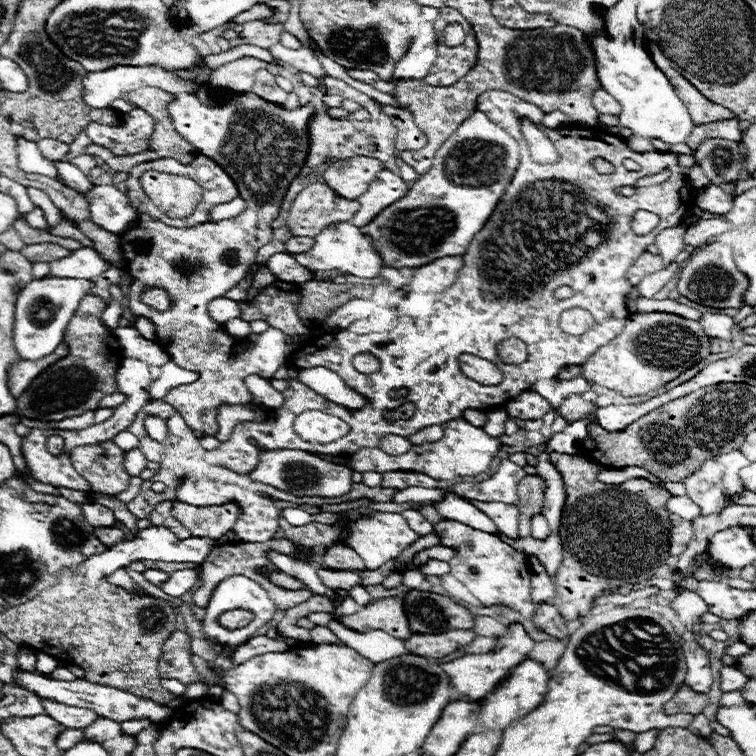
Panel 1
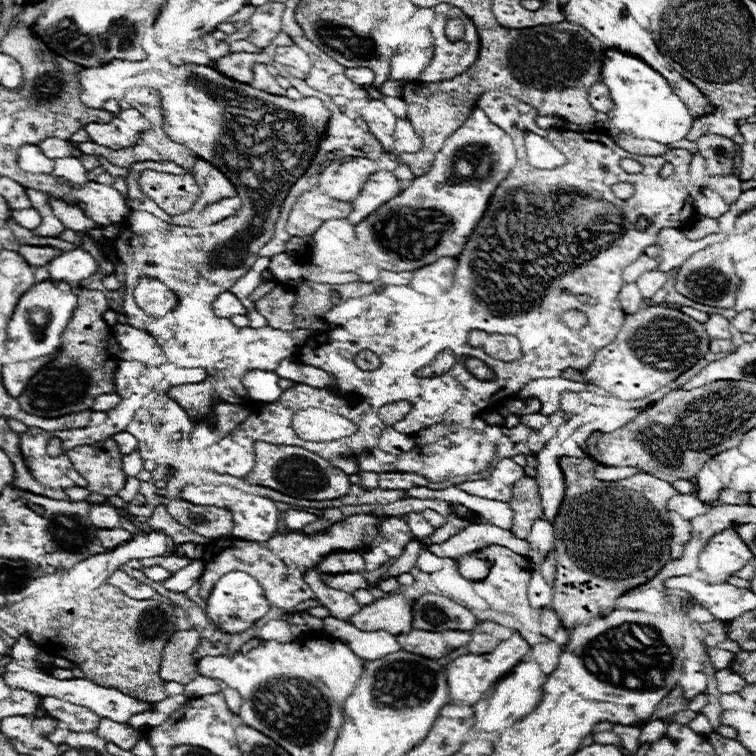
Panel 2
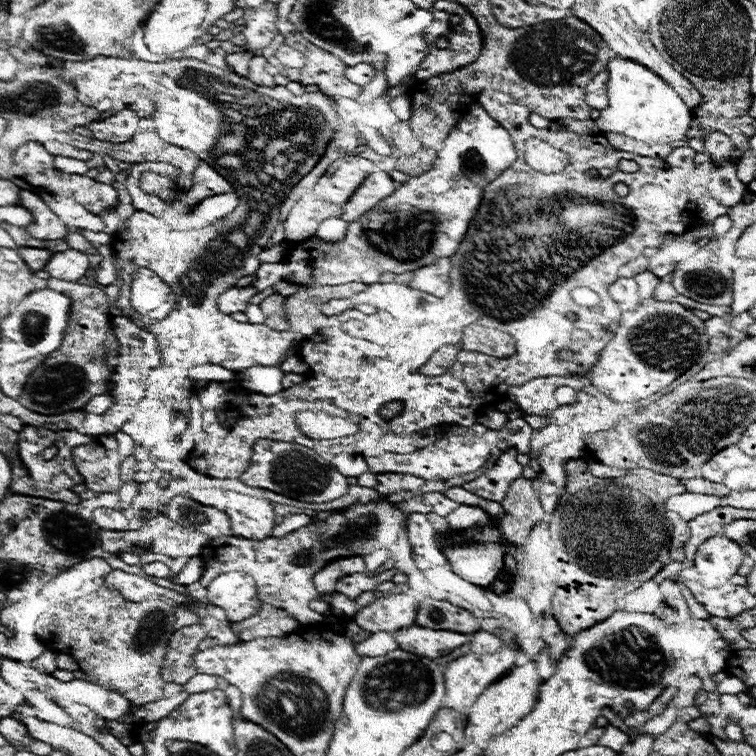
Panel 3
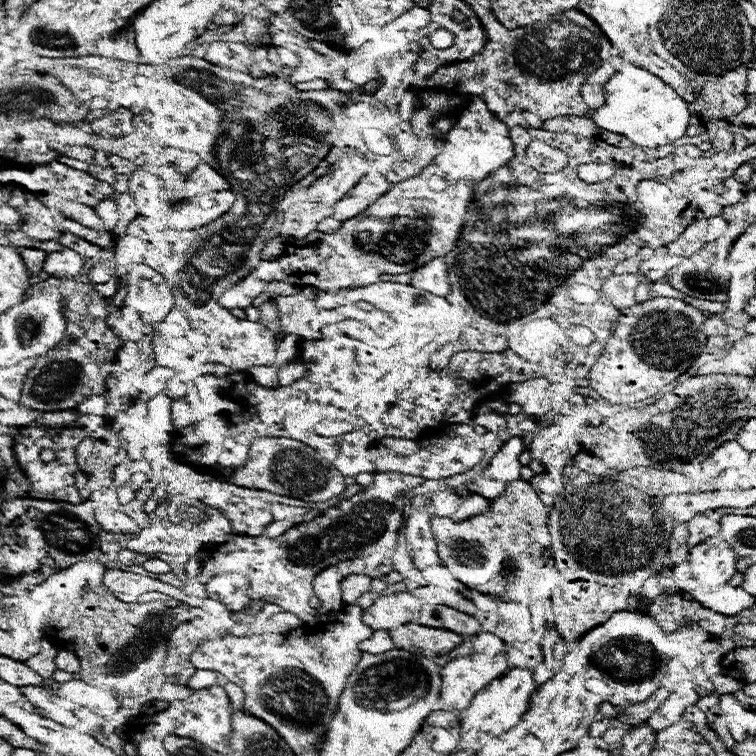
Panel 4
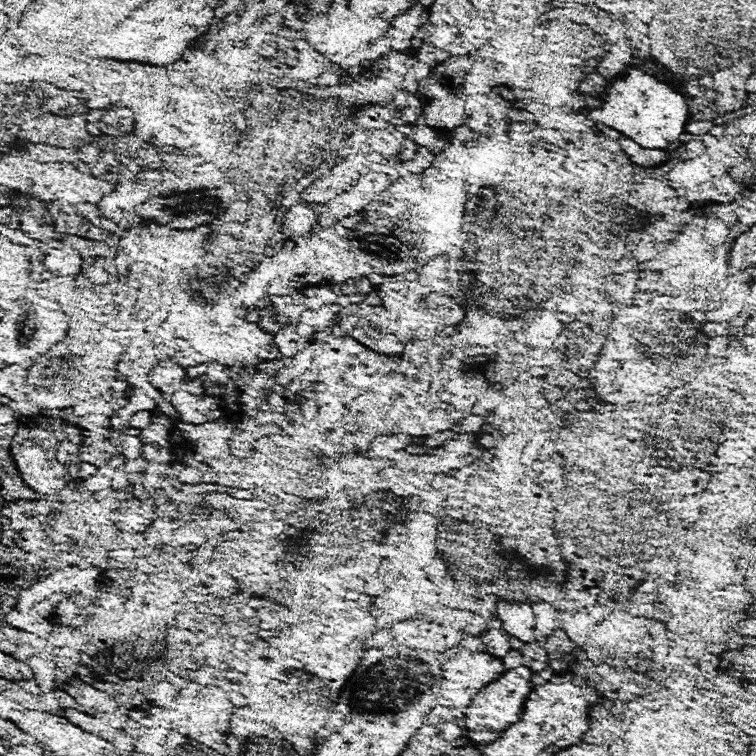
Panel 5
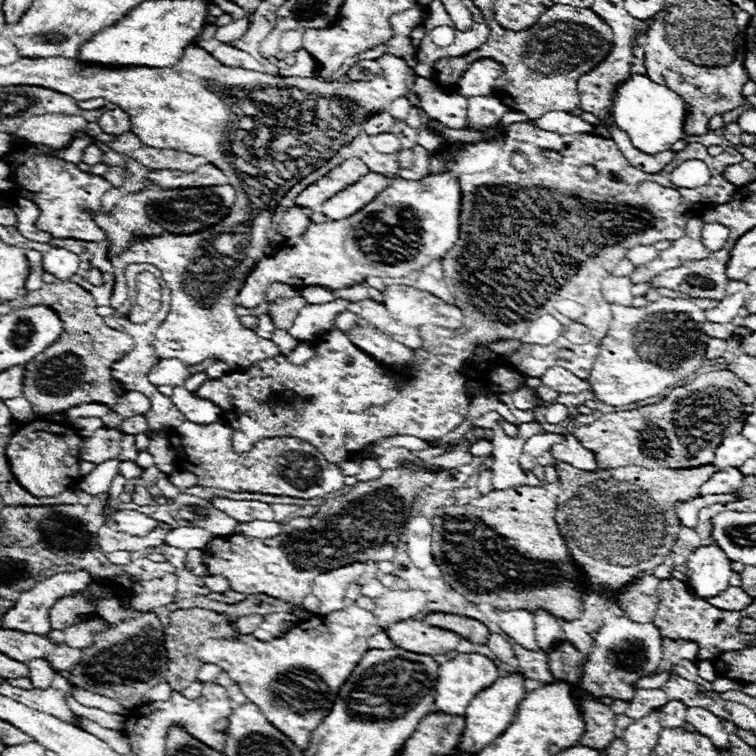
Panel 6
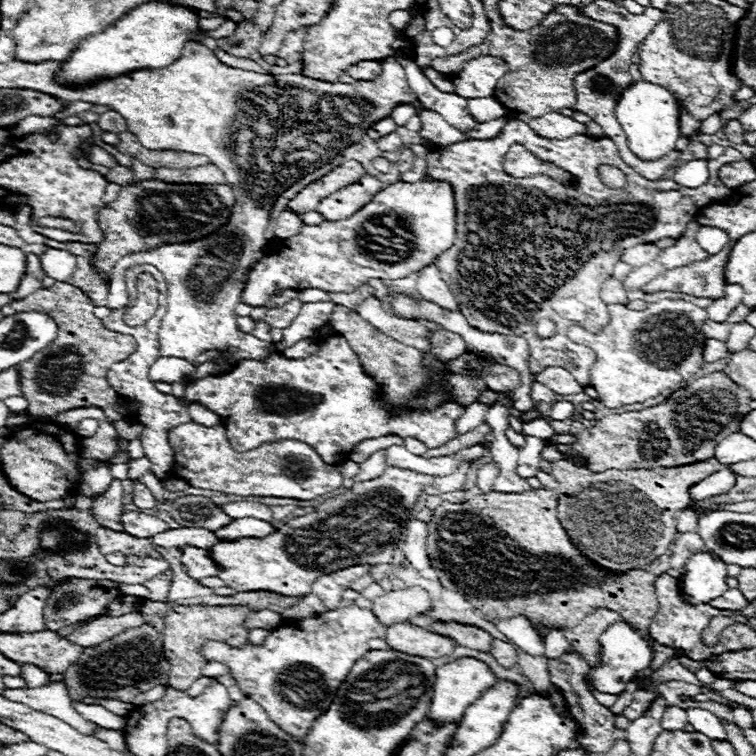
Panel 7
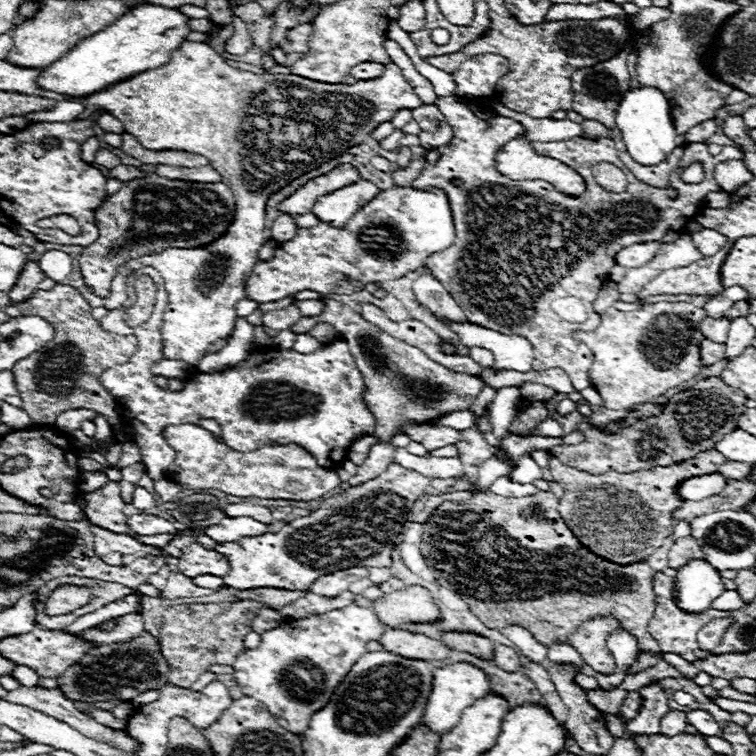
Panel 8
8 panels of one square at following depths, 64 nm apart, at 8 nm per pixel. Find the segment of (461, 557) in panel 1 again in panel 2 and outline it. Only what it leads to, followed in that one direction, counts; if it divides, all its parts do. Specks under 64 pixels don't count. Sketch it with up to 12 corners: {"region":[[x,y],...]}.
{"region":[[504,548],[472,552],[490,562],[472,588],[494,610],[530,630],[538,610],[528,602],[528,562]]}

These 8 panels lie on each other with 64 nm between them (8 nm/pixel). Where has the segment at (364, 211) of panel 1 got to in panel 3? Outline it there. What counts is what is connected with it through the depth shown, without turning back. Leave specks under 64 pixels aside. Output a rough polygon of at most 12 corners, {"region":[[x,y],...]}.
{"region":[[377,171],[342,206],[354,222],[396,190],[396,182]]}

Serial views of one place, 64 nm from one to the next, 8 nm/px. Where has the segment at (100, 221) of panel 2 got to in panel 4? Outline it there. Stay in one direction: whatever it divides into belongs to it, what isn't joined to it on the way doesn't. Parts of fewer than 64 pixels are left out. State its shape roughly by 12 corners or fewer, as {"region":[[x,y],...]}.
{"region":[[58,162],[40,168],[40,190],[96,208],[110,184]]}

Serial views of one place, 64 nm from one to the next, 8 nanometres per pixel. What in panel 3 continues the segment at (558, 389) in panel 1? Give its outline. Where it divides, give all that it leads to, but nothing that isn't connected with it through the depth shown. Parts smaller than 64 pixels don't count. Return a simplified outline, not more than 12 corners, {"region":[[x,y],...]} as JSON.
{"region":[[534,378],[506,396],[526,414],[550,416],[560,386],[584,388],[580,380]]}

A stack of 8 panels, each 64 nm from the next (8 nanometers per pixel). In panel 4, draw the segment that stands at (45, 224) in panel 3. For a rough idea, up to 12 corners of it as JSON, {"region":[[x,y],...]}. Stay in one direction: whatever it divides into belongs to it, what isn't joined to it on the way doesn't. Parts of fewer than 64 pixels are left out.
{"region":[[15,188],[10,198],[22,214],[22,232],[56,240],[62,232],[54,212],[36,195]]}

